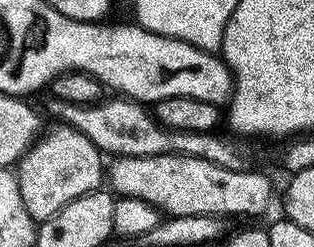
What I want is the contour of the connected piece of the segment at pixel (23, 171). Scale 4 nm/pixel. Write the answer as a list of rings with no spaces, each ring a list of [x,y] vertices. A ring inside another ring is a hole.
[[[54,126],[39,139],[38,143],[26,153],[26,157],[17,165],[16,177],[18,180],[20,194],[23,196],[23,204],[34,221],[41,221],[43,218],[55,216],[68,202],[80,198],[84,194],[92,194],[99,191],[104,184],[104,172],[102,176],[103,153],[99,152],[88,137],[80,134],[74,128],[65,126]]]

